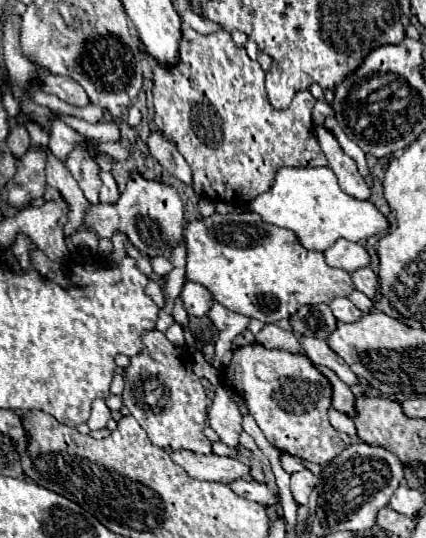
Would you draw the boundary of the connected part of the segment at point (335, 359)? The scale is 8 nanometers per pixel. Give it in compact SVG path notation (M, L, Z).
M302 337L300 345L306 353L306 357L316 363L316 365L324 365L330 367L346 385L354 385L358 383L358 377L350 371L350 367L328 347L326 341L320 341L318 337Z

